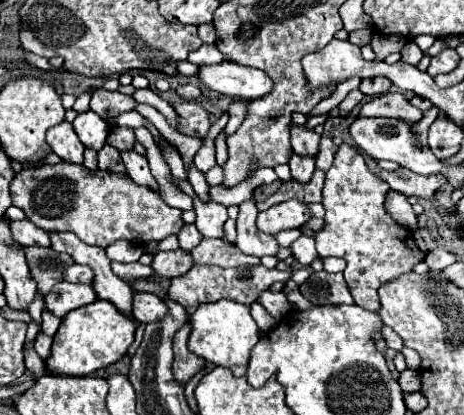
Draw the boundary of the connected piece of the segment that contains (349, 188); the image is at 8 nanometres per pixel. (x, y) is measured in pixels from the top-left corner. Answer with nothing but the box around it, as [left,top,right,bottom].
[315,143,423,311]

